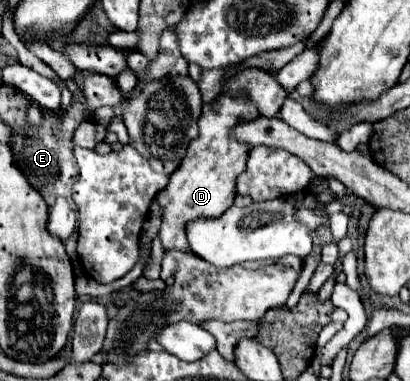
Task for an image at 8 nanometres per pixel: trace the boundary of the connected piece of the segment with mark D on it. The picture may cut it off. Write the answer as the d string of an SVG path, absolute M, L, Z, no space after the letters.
M218 97L218 103L204 103L198 121L200 135L188 147L180 167L170 175L168 185L158 193L162 205L162 227L160 239L166 249L190 251L186 241L186 223L198 217L220 217L236 197L236 177L244 171L248 159L248 145L240 145L232 137L232 125L236 121L252 121L260 117L260 111L252 101L232 101L232 97Z

